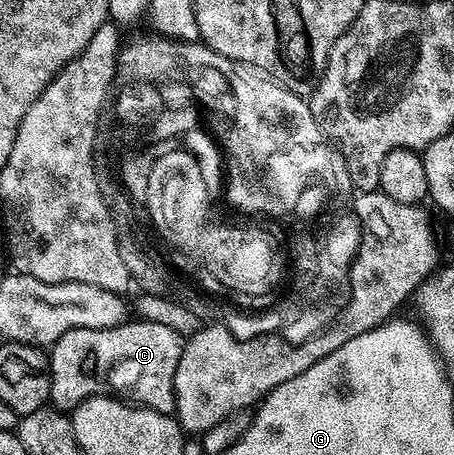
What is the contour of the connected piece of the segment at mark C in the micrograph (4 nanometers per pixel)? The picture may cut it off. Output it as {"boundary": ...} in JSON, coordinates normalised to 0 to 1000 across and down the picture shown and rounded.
{"boundary":[[[282,703],[249,721],[170,721],[143,730],[108,769],[110,881],[154,905],[189,875],[227,870],[238,859],[278,870],[291,886],[326,892],[357,910],[385,910],[385,820],[403,771],[405,745],[379,721],[317,703]]]}

